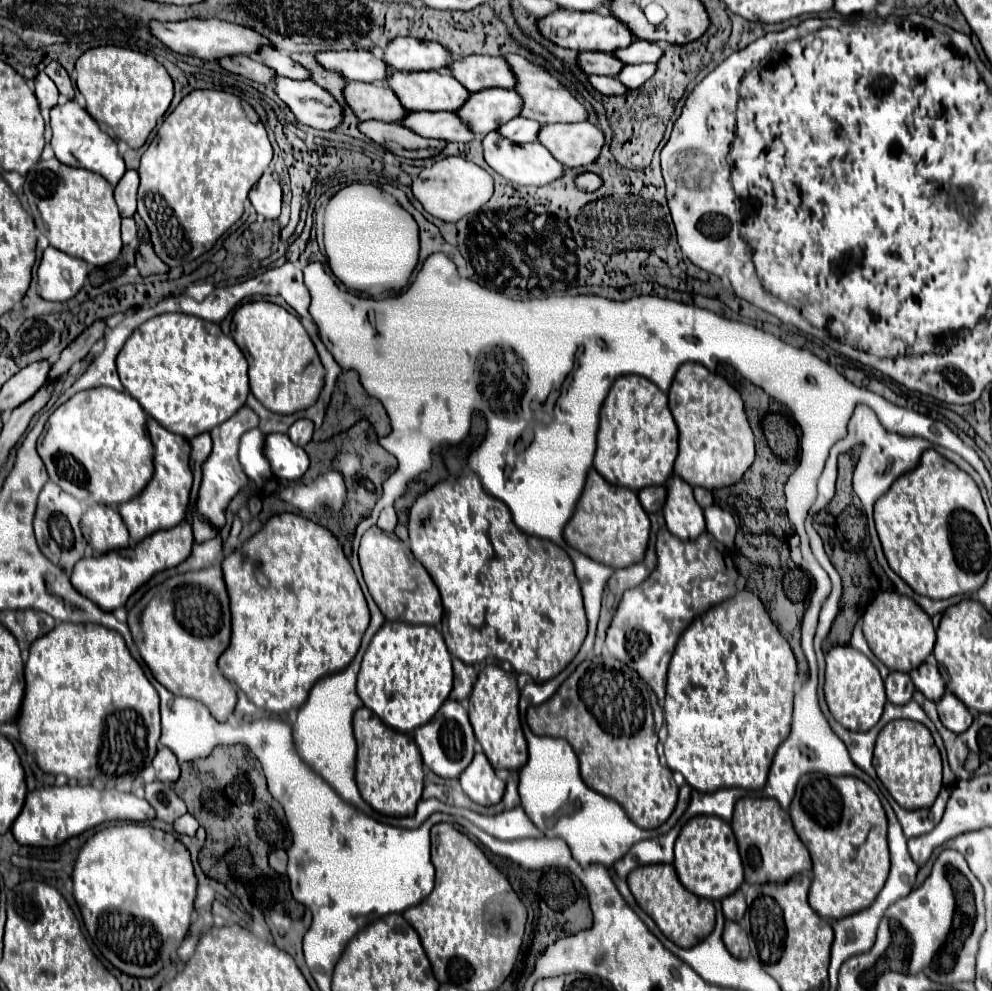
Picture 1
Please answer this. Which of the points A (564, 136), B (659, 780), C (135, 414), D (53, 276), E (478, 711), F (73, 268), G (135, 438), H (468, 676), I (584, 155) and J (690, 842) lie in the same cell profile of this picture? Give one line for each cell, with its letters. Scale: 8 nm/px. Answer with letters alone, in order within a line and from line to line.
A I
B
C G
D F
E
H
J

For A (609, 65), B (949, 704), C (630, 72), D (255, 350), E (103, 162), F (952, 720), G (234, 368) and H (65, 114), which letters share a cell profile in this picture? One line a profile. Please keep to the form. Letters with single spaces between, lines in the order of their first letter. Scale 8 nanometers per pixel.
A
B F
C
D
E H
G

